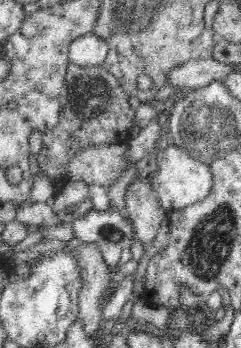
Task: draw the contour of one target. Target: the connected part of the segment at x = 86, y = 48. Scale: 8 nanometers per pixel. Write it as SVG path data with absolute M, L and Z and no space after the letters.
M92 32L73 39L69 45L69 62L82 67L102 65L109 45Z

